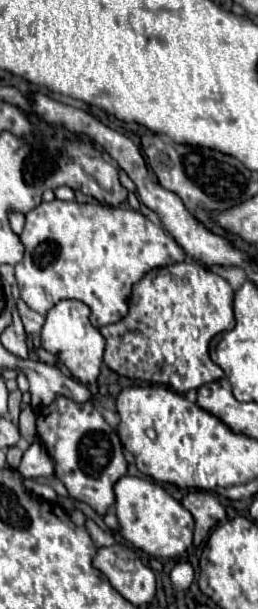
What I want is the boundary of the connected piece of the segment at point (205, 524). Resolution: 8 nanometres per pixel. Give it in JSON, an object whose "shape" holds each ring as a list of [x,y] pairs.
{"shape":[[[202,490],[188,492],[180,500],[180,504],[188,508],[188,512],[192,512],[194,516],[194,544],[196,546],[202,542],[202,538],[210,534],[212,528],[216,528],[218,524],[226,520],[224,506],[210,492],[202,492]]]}

